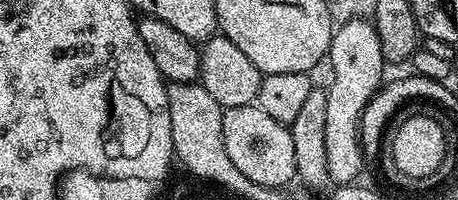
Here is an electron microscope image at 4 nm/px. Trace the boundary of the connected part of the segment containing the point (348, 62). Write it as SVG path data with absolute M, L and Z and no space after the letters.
M367 17L352 18L335 27L327 61L332 62L332 83L326 86L326 167L331 181L352 184L366 165L360 148L360 119L372 95L385 81L386 63L375 25Z

